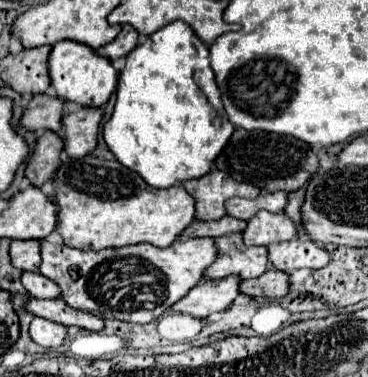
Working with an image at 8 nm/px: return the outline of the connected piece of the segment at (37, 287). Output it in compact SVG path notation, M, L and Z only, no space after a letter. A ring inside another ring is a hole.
M25 271L21 277L21 283L27 289L27 293L31 293L37 299L61 297L61 287L37 271Z

